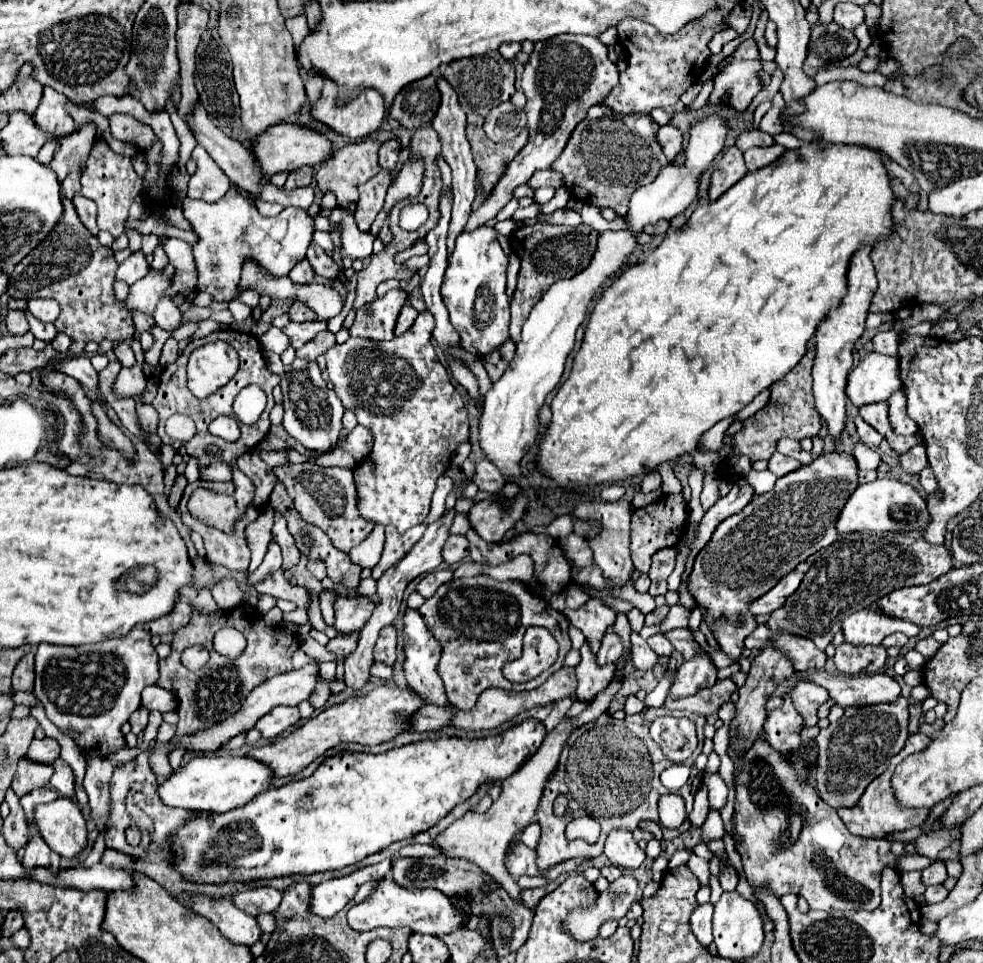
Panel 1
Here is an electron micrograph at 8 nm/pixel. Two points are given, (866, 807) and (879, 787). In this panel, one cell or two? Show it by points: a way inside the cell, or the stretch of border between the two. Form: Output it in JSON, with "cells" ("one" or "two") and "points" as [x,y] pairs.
{"cells":"one","points":[[871,795]]}

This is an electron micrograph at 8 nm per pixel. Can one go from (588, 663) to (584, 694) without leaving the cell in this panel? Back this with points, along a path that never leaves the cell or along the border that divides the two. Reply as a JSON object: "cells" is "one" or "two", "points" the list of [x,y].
{"cells":"one","points":[[586,679]]}

